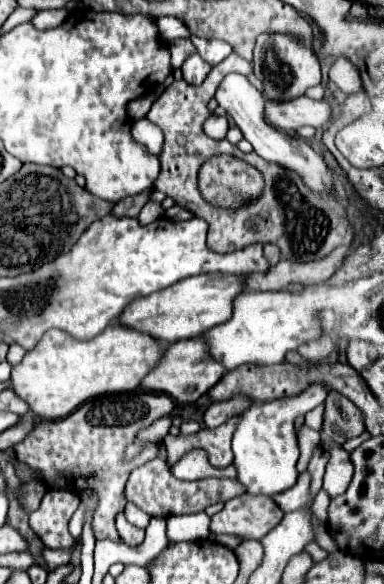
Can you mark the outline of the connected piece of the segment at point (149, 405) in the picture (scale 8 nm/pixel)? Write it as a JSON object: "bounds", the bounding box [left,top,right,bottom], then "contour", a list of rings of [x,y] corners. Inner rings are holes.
{"bounds":[16,392,174,542],"contour":[[[124,392],[124,394],[110,394],[100,396],[84,402],[78,410],[68,414],[62,420],[42,420],[34,426],[30,436],[16,444],[16,460],[28,464],[34,470],[40,470],[44,480],[60,478],[70,474],[74,478],[92,478],[94,476],[94,490],[100,498],[98,508],[94,512],[94,536],[108,538],[112,542],[122,542],[118,530],[114,526],[114,518],[126,506],[124,486],[128,482],[128,474],[142,466],[144,462],[122,464],[120,452],[134,440],[140,428],[150,426],[154,420],[168,416],[174,410],[174,402],[166,394],[152,394],[152,392]]]}

